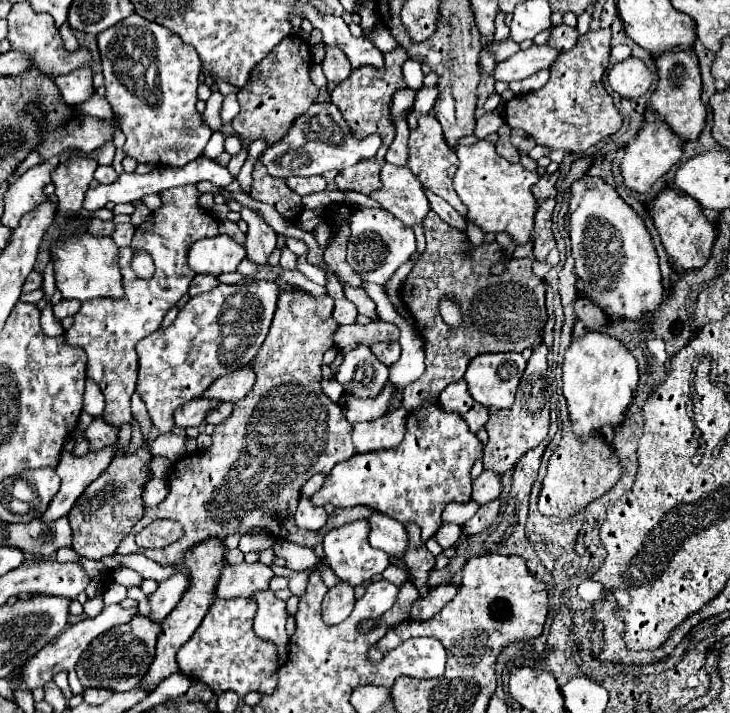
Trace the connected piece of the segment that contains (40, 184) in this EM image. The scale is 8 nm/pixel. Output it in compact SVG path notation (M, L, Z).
M57 157L49 159L47 163L31 167L27 173L23 173L17 181L11 183L9 191L5 193L5 213L3 213L5 227L11 229L19 227L19 219L47 199L43 187L49 183L49 175L55 167Z

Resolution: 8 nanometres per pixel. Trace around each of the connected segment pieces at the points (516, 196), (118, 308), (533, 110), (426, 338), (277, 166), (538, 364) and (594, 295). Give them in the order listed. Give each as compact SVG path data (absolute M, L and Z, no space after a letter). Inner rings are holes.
M481 139L473 145L457 147L459 169L455 173L453 185L459 199L467 207L467 221L477 225L483 233L507 233L515 245L525 245L531 241L533 217L537 213L537 199L531 187L539 181L537 171L525 169L521 163L509 163L495 153L495 145Z
M195 185L163 191L161 199L163 207L153 211L139 227L135 227L131 245L121 247L119 267L125 295L121 299L89 299L73 315L73 325L63 333L65 343L81 347L87 353L87 377L99 383L105 397L105 411L101 417L113 427L133 421L131 395L135 393L137 381L135 343L157 331L167 309L177 305L181 295L187 293L191 279L197 275L187 265L187 251L191 245L195 241L219 235L219 221L209 211L199 207L199 191ZM137 249L147 251L155 263L155 273L149 279L137 277L131 267L131 259Z
M601 29L581 35L577 45L563 53L555 67L551 67L551 77L541 89L527 95L515 95L507 101L505 123L523 129L537 141L537 145L563 149L567 153L585 153L589 147L617 133L623 117L603 87L603 73L609 65L609 41L609 31Z
M433 211L425 215L423 227L427 249L407 275L399 295L409 315L415 319L427 355L425 373L403 391L403 407L407 411L419 407L423 399L437 399L449 383L463 379L469 361L481 353L521 353L531 349L547 323L545 283L533 275L531 259L511 259L505 273L493 277L489 267L503 257L497 243L483 243L471 251L471 259L463 259L463 255L459 255L459 243L463 243L465 235L447 227ZM443 299L453 299L459 305L463 319L461 327L447 325L439 315L439 303Z
M325 101L325 103L313 103L309 111L295 121L295 127L291 127L287 139L263 151L261 159L269 175L273 177L285 177L285 175L307 177L307 175L321 175L331 169L341 171L345 167L357 165L363 159L371 159L379 147L381 147L379 135L369 135L369 139L355 139L341 111L333 103Z
M541 343L533 349L531 359L527 361L527 367L523 371L523 379L519 383L519 391L515 397L515 403L509 409L495 409L491 407L491 417L487 423L489 443L483 449L483 465L485 469L493 469L499 473L505 473L507 469L515 467L515 463L531 449L537 447L541 441L545 441L549 431L549 391L547 391L547 345Z
M581 177L571 187L569 235L575 273L583 281L585 295L607 315L641 319L663 301L663 285L657 253L643 219L601 177Z

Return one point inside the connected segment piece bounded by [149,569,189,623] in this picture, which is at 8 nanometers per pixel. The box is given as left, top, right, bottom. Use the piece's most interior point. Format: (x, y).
(168, 594)

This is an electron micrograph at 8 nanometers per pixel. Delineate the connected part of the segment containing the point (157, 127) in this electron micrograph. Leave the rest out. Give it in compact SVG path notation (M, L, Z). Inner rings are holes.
M129 15L127 19L115 23L103 33L97 33L97 45L103 63L105 77L105 97L121 123L121 131L127 137L125 151L137 163L153 163L153 165L169 165L183 167L189 161L197 159L209 137L209 127L201 121L201 115L195 109L197 103L197 75L201 69L201 59L197 51L183 43L179 35L167 31L165 27L151 23L139 15Z

